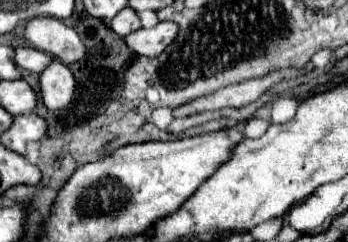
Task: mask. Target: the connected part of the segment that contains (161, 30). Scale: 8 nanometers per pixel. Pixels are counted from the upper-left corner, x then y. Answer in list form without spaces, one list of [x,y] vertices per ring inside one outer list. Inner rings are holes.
[[[160,22],[154,28],[140,28],[128,34],[124,40],[126,44],[142,56],[160,56],[166,46],[170,46],[178,38],[180,26],[176,22]]]

